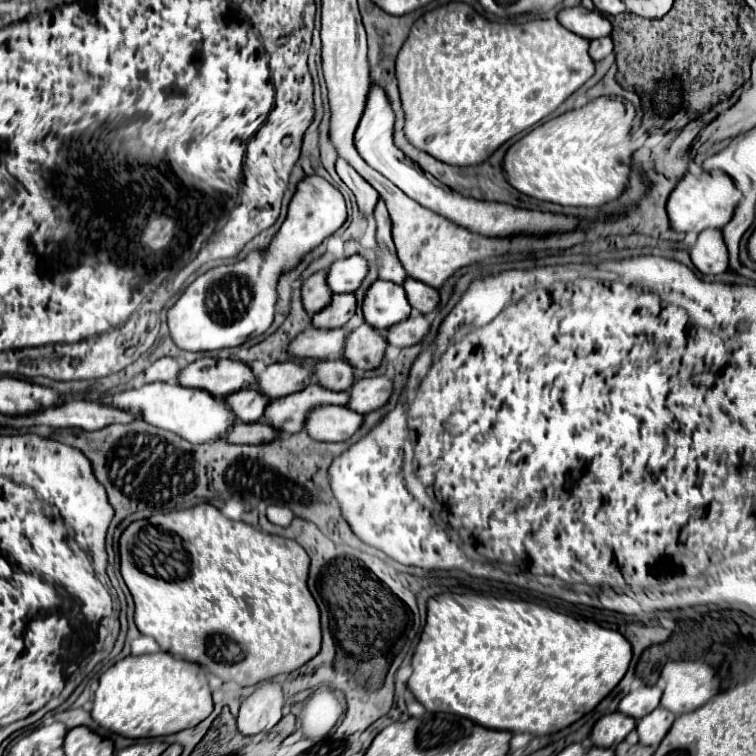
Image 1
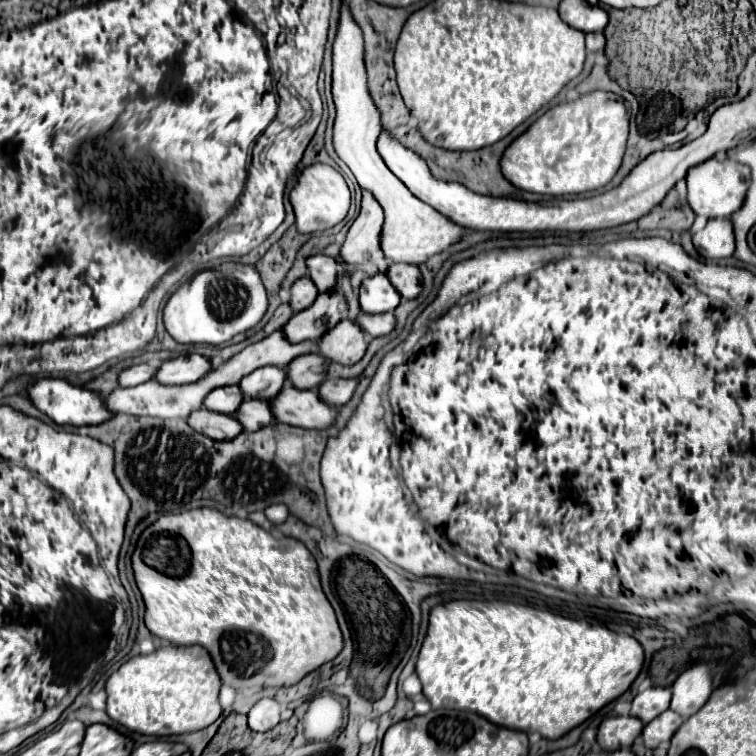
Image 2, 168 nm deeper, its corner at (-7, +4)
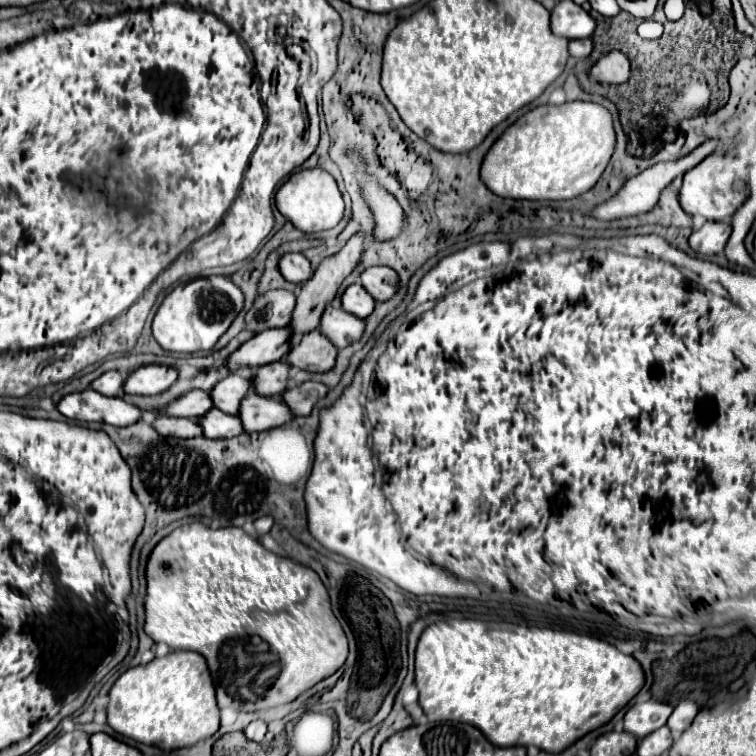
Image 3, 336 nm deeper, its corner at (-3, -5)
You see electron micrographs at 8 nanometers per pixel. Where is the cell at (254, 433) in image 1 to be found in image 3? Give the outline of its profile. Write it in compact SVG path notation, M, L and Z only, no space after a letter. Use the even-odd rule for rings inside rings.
M156 417L154 429L166 437L196 437L202 435L196 419L180 419L180 417Z

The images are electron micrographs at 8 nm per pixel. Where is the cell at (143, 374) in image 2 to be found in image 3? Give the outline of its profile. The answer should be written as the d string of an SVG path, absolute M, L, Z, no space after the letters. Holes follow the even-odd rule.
M108 371L104 375L100 375L98 379L94 379L90 383L90 387L102 395L108 395L108 397L116 397L120 395L120 387L124 385L124 377L118 373L118 371Z

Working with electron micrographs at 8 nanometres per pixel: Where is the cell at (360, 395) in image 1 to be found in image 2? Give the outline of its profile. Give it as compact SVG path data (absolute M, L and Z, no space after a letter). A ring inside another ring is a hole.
M328 378L322 382L318 392L324 402L332 406L344 406L352 400L356 388L358 388L356 378Z

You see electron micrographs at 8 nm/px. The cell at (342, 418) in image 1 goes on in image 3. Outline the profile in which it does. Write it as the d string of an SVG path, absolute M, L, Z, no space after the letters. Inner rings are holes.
M250 391L240 401L238 419L242 421L242 429L246 433L254 433L254 431L266 431L288 423L292 419L292 413L288 411L288 407L284 407L280 399L260 397L258 393Z

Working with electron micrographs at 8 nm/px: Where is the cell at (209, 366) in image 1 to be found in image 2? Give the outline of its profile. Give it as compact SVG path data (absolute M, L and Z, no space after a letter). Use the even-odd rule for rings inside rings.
M184 354L164 362L156 374L160 384L192 384L214 370L214 364L200 354Z

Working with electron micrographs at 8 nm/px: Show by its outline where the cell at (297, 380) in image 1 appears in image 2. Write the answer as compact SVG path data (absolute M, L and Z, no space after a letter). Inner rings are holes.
M262 366L252 374L248 374L248 378L244 378L244 382L240 382L238 386L244 390L244 396L248 398L270 400L282 392L286 382L288 382L288 372L284 368Z

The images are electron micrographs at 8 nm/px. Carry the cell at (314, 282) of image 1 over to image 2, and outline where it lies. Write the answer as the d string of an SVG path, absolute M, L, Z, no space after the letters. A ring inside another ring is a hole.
M302 276L294 282L292 286L292 298L290 298L290 306L292 310L300 312L300 310L306 310L312 306L312 302L316 300L318 296L318 290L316 290L316 284L312 282L310 276Z

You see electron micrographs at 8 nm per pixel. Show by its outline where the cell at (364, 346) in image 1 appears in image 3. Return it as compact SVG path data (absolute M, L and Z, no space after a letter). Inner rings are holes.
M318 329L306 333L298 343L292 343L292 351L286 353L286 363L290 367L306 369L312 373L324 373L330 371L336 363L338 349L320 335Z

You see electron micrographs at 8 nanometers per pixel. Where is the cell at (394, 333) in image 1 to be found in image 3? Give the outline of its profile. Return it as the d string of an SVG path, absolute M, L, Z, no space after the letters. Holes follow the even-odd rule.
M326 305L318 329L338 349L342 349L360 339L362 331L364 331L364 321L360 321L354 315L348 315L344 309L334 309L332 305Z

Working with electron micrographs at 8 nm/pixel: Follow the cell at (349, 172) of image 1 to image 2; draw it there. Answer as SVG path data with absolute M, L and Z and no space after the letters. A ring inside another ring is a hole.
M362 190L362 208L360 208L358 218L354 220L354 224L348 230L348 238L340 250L340 256L348 264L356 264L356 266L376 262L380 266L380 270L386 272L388 262L384 260L380 242L378 242L382 224L384 224L382 206L368 190Z

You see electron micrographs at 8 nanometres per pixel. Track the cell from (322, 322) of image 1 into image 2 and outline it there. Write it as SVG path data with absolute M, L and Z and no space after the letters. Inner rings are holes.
M342 292L318 294L316 302L310 308L292 316L288 326L284 326L286 338L290 338L290 342L318 340L342 320L340 304L346 304L346 296Z

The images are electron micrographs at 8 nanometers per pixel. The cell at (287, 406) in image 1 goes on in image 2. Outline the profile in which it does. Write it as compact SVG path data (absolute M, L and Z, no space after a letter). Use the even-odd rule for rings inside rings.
M258 398L244 400L244 406L240 406L234 418L240 418L246 432L256 432L276 422L270 400L258 400Z

